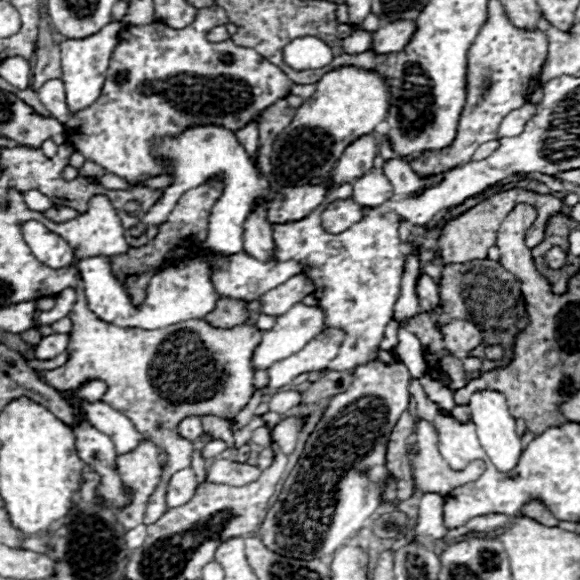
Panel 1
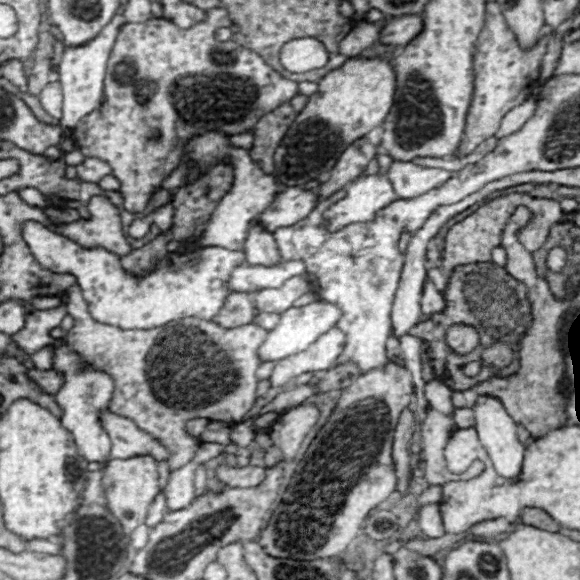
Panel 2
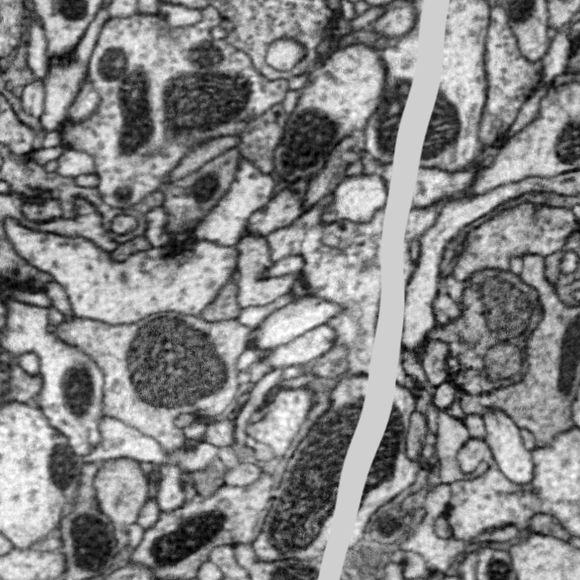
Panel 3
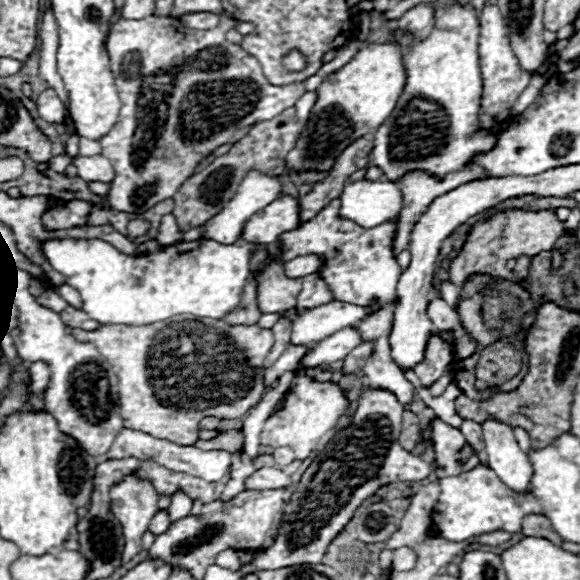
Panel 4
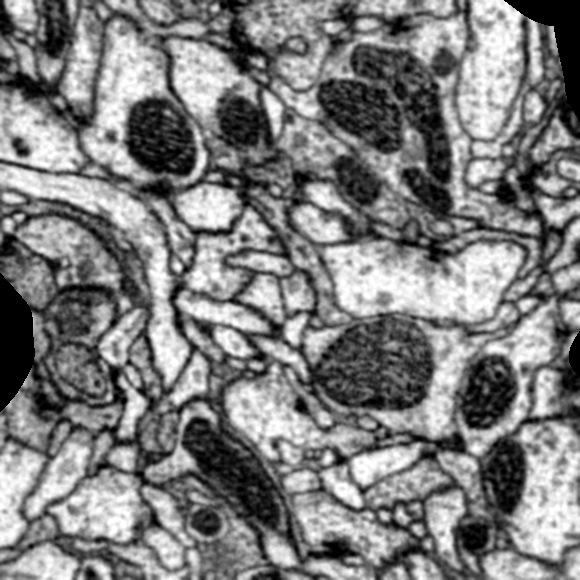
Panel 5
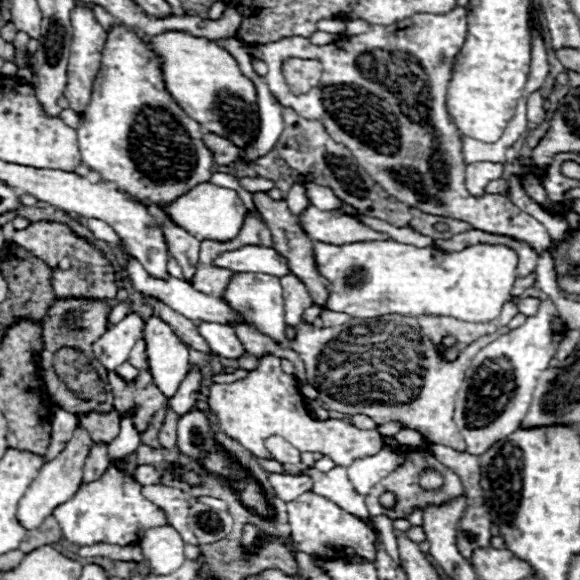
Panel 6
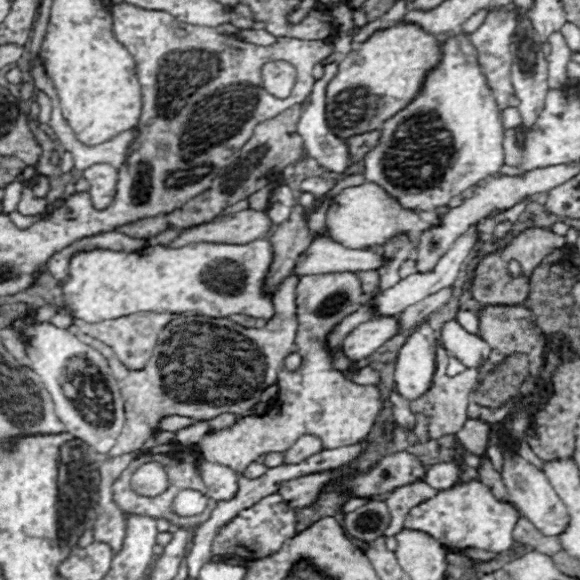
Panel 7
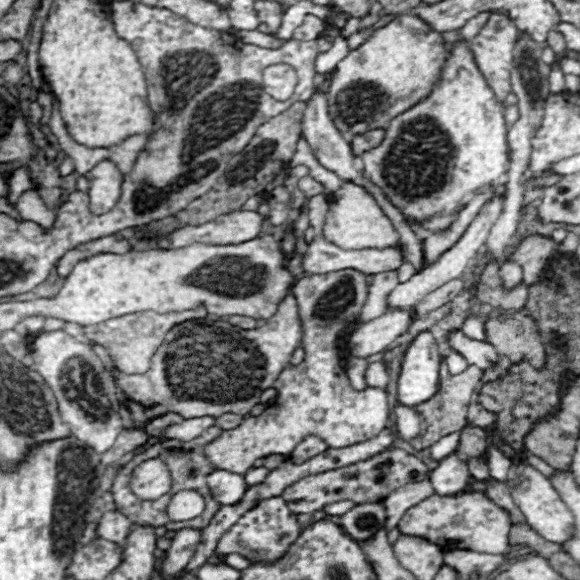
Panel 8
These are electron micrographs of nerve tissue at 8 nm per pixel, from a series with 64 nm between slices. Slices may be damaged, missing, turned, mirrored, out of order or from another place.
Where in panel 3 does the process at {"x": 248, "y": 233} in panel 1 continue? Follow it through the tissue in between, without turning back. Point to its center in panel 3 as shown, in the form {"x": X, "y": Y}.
{"x": 254, "y": 257}

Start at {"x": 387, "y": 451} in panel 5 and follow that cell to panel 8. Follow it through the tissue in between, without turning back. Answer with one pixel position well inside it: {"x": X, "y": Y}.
{"x": 228, "y": 489}

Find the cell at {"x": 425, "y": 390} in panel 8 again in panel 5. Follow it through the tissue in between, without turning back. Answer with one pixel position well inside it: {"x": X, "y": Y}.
{"x": 95, "y": 197}

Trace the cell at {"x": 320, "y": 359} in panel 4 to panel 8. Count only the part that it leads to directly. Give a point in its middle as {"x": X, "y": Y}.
{"x": 370, "y": 338}

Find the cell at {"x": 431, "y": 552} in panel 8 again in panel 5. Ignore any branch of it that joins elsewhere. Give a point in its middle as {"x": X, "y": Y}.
{"x": 170, "y": 554}

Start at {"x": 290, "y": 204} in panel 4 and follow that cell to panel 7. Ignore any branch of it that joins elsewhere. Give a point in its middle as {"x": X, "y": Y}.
{"x": 247, "y": 226}

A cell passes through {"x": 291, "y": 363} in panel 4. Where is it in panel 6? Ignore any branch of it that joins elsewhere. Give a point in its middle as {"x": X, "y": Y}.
{"x": 253, "y": 342}

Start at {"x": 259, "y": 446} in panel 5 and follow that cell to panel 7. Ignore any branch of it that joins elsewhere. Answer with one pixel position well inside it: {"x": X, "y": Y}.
{"x": 315, "y": 400}

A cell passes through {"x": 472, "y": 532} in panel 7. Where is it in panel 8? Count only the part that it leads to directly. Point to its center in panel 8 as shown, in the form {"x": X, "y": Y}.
{"x": 473, "y": 522}

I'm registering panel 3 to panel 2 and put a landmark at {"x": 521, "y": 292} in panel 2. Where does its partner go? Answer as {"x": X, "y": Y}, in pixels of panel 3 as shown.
{"x": 530, "y": 294}

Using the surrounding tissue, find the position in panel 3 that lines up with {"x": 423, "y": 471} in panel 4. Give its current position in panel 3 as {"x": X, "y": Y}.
{"x": 432, "y": 473}

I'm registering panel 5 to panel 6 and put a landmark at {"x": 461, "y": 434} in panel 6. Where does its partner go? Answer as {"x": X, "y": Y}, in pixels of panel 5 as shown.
{"x": 461, "y": 434}

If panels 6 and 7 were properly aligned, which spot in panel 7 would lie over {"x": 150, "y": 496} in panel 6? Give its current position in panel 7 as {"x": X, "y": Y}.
{"x": 429, "y": 496}

